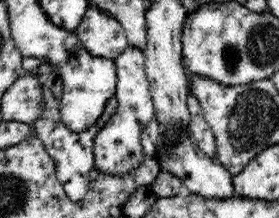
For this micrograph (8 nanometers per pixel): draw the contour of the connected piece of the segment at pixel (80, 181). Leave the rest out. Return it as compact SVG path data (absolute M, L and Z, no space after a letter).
M59 72L44 75L41 81L45 108L42 115L32 124L32 131L38 139L45 145L47 152L54 162L54 173L57 176L57 181L64 188L66 196L70 200L77 202L86 197L90 186L90 172L94 165L94 154L92 154L92 141L94 135L98 133L98 129L102 129L102 125L114 115L116 111L116 103L109 102L102 115L96 119L96 123L84 131L70 131L63 123L60 113L60 99L63 94L62 78L59 77Z

